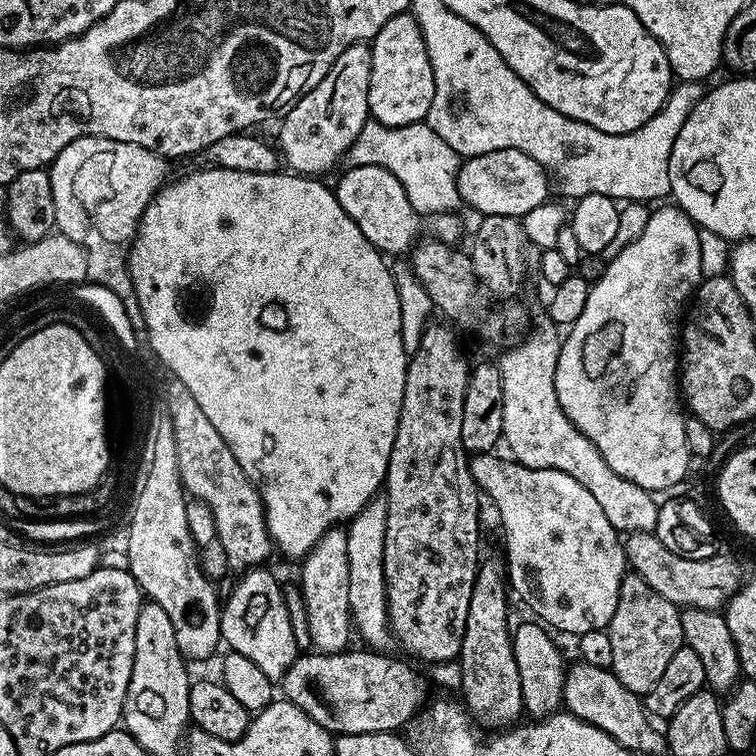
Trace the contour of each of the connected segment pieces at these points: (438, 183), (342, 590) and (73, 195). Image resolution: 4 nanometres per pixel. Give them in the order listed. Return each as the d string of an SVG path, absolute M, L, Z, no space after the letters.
M369 119L352 143L346 158L351 167L374 165L386 168L400 180L412 208L417 213L421 216L435 216L443 212L459 211L462 206L455 186L461 163L452 160L452 156L454 150L446 146L425 121L404 127L388 127Z
M337 526L331 528L327 534L325 534L321 540L308 551L307 556L303 557L300 568L300 592L304 595L304 616L308 619L308 636L312 639L311 647L317 652L342 652L349 647L348 639L354 636L354 625L352 622L352 611L348 609L350 606L350 594L348 593L348 587L350 586L350 566L348 565L348 554L346 552L346 544L348 542L348 533L343 527Z
M101 136L75 139L48 167L55 229L79 244L89 230L97 231L108 242L129 243L135 237L146 206L167 183L168 164L167 157L134 143Z

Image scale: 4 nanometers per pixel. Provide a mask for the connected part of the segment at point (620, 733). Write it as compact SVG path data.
M579 666L567 673L564 678L564 695L562 704L571 715L576 716L580 720L585 720L587 724L598 726L606 734L610 734L622 746L639 750L648 744L648 735L651 734L652 728L648 725L650 721L649 713L646 711L641 697L637 693L626 690L622 686L622 682L618 680L614 672L611 670L601 670L598 668L590 668L587 666Z

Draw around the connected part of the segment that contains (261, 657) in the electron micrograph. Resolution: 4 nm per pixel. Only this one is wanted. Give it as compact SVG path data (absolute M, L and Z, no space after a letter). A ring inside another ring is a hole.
M264 566L247 569L241 575L244 577L233 586L220 610L220 634L231 651L250 658L250 662L262 669L266 678L280 682L298 655L296 632L292 629L292 616L288 613L284 592L275 574L266 569Z

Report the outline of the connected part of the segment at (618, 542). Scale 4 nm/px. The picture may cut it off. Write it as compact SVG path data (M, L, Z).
M492 452L473 455L470 467L476 487L487 499L488 496L492 499L504 527L504 552L508 555L506 580L511 591L515 595L517 592L536 615L533 617L549 629L575 634L607 629L619 606L621 588L626 583L624 545L616 528L610 526L610 518L606 518L594 494L590 494L578 478L570 478L570 474L553 468L527 468L516 460L503 460L496 455Z

